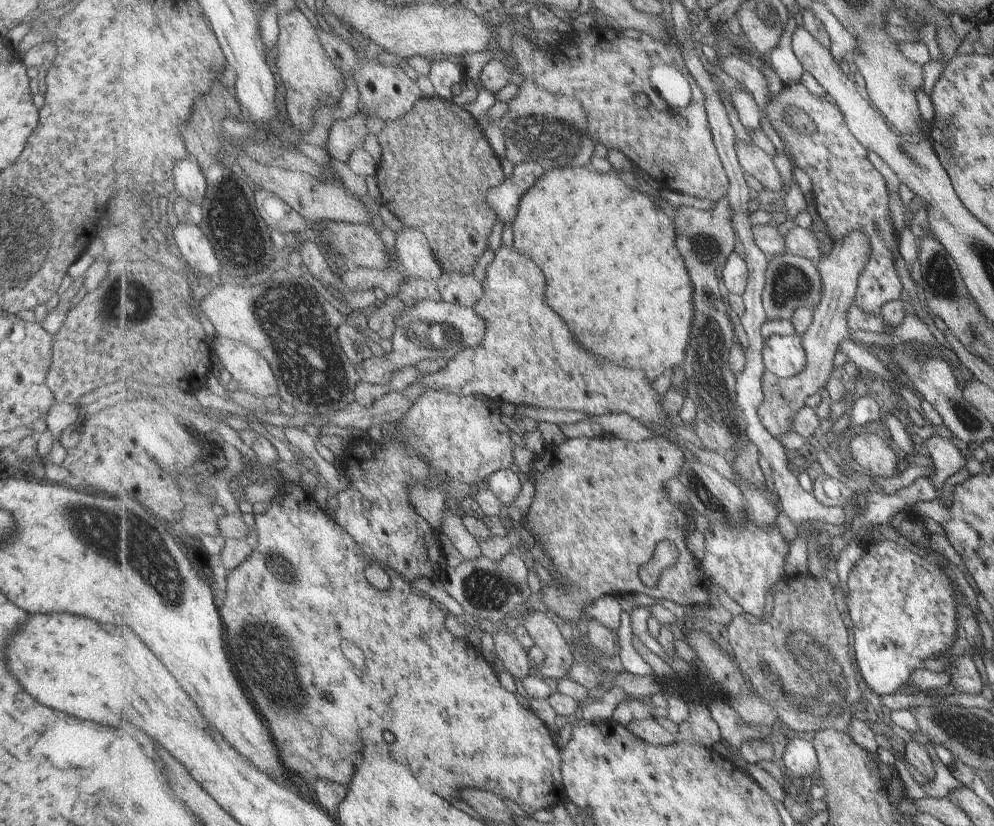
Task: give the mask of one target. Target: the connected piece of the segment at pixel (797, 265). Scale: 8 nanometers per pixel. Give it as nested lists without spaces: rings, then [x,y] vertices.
[[[791,253],[776,255],[768,262],[765,271],[766,281],[762,293],[762,306],[767,319],[789,320],[796,308],[813,310],[819,302],[821,281],[815,264],[809,259],[793,256]]]

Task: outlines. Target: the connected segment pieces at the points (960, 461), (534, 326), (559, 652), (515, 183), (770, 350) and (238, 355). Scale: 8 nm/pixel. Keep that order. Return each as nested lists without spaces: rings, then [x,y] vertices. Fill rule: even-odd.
[[[930,436],[924,440],[924,446],[927,448],[928,456],[932,460],[935,468],[935,474],[931,477],[930,483],[940,494],[940,487],[943,482],[955,474],[959,468],[964,467],[965,458],[962,450],[953,445],[952,440]]]
[[[500,246],[496,252],[494,260],[487,266],[487,273],[483,280],[485,294],[479,302],[475,305],[478,315],[486,322],[486,333],[476,347],[465,347],[455,358],[448,360],[447,365],[439,373],[433,377],[431,383],[432,388],[437,391],[447,391],[456,395],[474,396],[484,399],[491,406],[504,406],[507,409],[514,405],[527,405],[535,406],[537,408],[553,408],[553,409],[565,409],[565,410],[577,410],[590,415],[602,415],[625,412],[630,416],[651,424],[651,426],[659,426],[659,428],[666,428],[669,433],[675,435],[669,431],[669,425],[677,423],[677,419],[669,417],[661,407],[662,397],[659,398],[657,394],[651,388],[651,380],[648,378],[649,374],[641,369],[629,370],[629,368],[618,367],[609,361],[603,361],[597,355],[594,355],[591,351],[586,351],[577,341],[569,325],[559,316],[552,307],[548,305],[546,301],[546,288],[545,276],[541,272],[541,268],[530,259],[530,257],[521,254],[514,246],[510,249],[504,246]]]
[[[544,607],[533,612],[526,620],[526,627],[533,637],[535,644],[546,650],[547,658],[541,669],[547,680],[560,680],[569,674],[572,664],[575,662],[575,652],[571,644],[565,642],[563,632],[559,630],[555,617],[549,614]]]
[[[526,158],[514,167],[512,177],[488,194],[488,203],[497,213],[498,220],[511,224],[516,219],[522,196],[544,175],[543,168]]]
[[[771,335],[764,342],[762,357],[767,370],[784,379],[797,376],[805,368],[805,354],[797,336]]]
[[[218,337],[213,351],[240,388],[260,398],[279,392],[269,361],[245,343]]]

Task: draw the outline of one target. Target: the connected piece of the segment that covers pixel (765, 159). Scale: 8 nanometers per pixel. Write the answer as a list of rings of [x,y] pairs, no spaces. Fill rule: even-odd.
[[[737,138],[735,150],[741,167],[756,178],[763,189],[771,190],[771,192],[784,190],[781,174],[773,162],[772,156],[767,154],[763,148]]]

